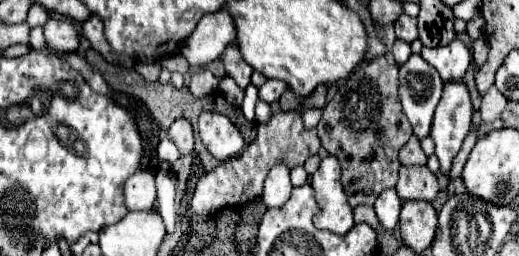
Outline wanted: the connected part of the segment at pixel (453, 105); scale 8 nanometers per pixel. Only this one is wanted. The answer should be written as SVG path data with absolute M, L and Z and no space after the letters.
M447 83L441 101L435 109L431 139L435 141L435 155L441 171L449 173L451 161L461 149L461 143L471 127L473 105L465 83Z

